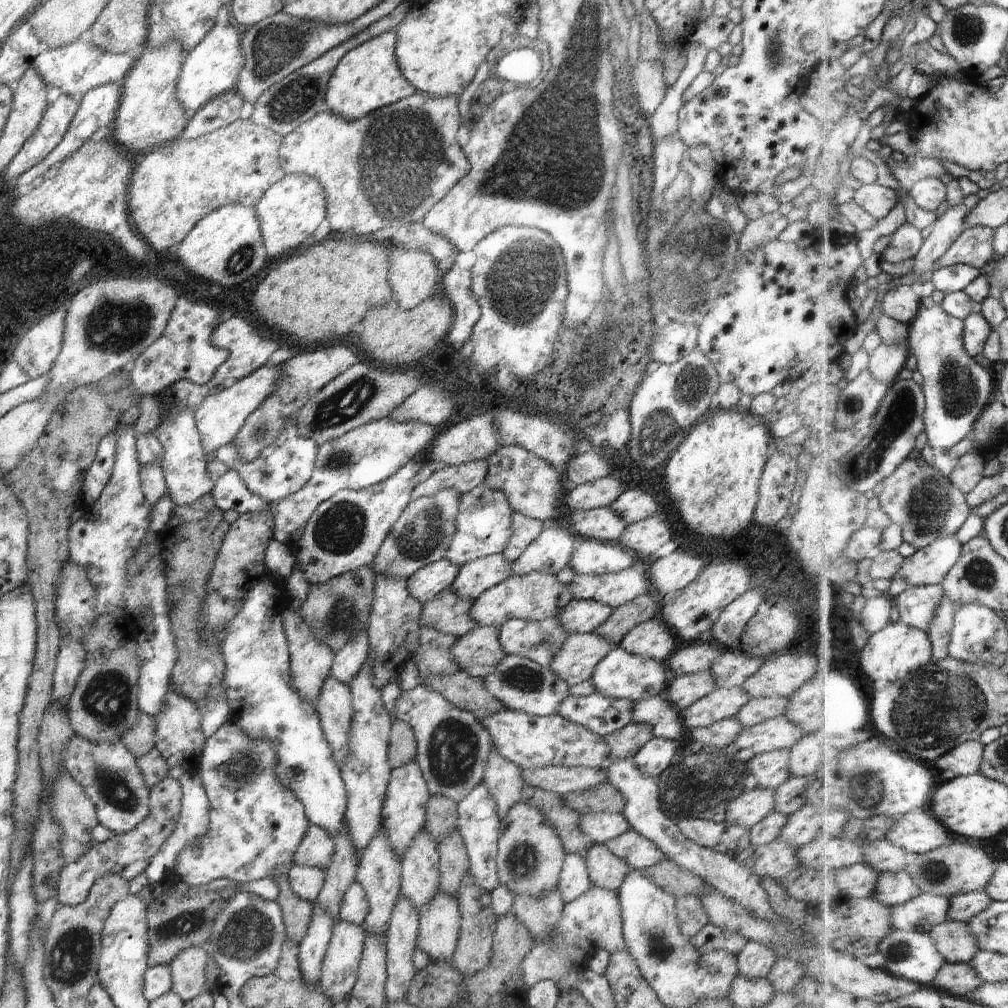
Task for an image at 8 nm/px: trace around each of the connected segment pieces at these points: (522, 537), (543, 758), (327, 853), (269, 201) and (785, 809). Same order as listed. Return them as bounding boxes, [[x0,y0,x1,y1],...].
[[502,513,544,563],[480,709,608,769],[293,824,334,872],[255,175,327,258],[774,776,811,816]]

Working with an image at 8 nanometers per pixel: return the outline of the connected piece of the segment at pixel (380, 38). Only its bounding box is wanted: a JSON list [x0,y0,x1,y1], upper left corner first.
[327,32,416,121]

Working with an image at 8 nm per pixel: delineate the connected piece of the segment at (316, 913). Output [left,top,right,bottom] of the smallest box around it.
[299,902,333,985]

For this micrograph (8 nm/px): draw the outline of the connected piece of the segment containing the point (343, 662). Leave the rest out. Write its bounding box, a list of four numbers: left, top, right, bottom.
[330,633,368,686]

